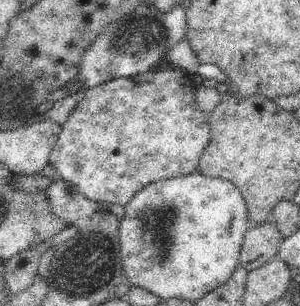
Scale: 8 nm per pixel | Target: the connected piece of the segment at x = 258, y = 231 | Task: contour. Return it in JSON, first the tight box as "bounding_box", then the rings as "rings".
{"bounding_box":[240,220,284,273],"rings":[[[272,220],[262,225],[251,225],[241,247],[240,266],[249,273],[265,265],[269,259],[277,256],[284,239]]]}

